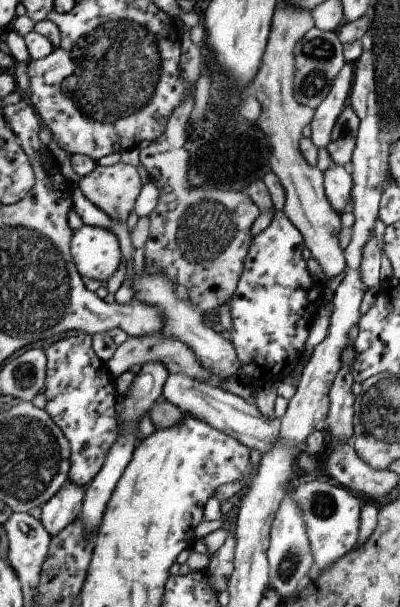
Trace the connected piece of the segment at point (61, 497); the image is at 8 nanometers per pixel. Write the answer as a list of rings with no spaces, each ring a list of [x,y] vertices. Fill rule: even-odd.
[[[68,481],[46,504],[42,505],[36,515],[51,538],[55,538],[63,528],[80,519],[83,496],[85,487],[75,486],[73,482]]]

